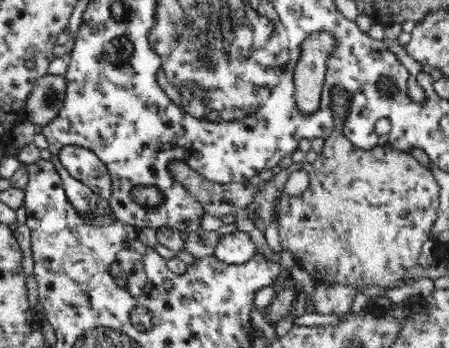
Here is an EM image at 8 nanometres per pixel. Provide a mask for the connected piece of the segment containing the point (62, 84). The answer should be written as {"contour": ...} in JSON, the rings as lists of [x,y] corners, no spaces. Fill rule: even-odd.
{"contour":[[[51,73],[34,82],[26,104],[28,120],[47,126],[63,108],[66,97],[66,77]]]}

